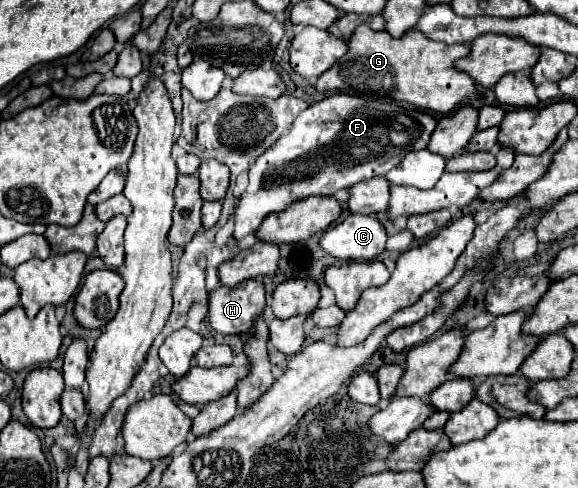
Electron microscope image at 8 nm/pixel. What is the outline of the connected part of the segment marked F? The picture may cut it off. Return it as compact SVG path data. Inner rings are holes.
M338 93L310 105L306 111L302 111L300 117L296 117L292 129L286 135L282 135L270 149L266 149L250 167L248 187L242 193L240 203L236 207L232 239L242 241L246 235L256 233L266 215L284 211L294 201L302 201L310 195L332 195L338 189L352 187L376 175L386 175L392 167L396 167L402 161L402 157L408 151L418 151L428 145L430 135L436 129L434 123L436 117L426 111L420 111L418 107L404 105L404 103L400 105L400 103L368 101L346 93Z

